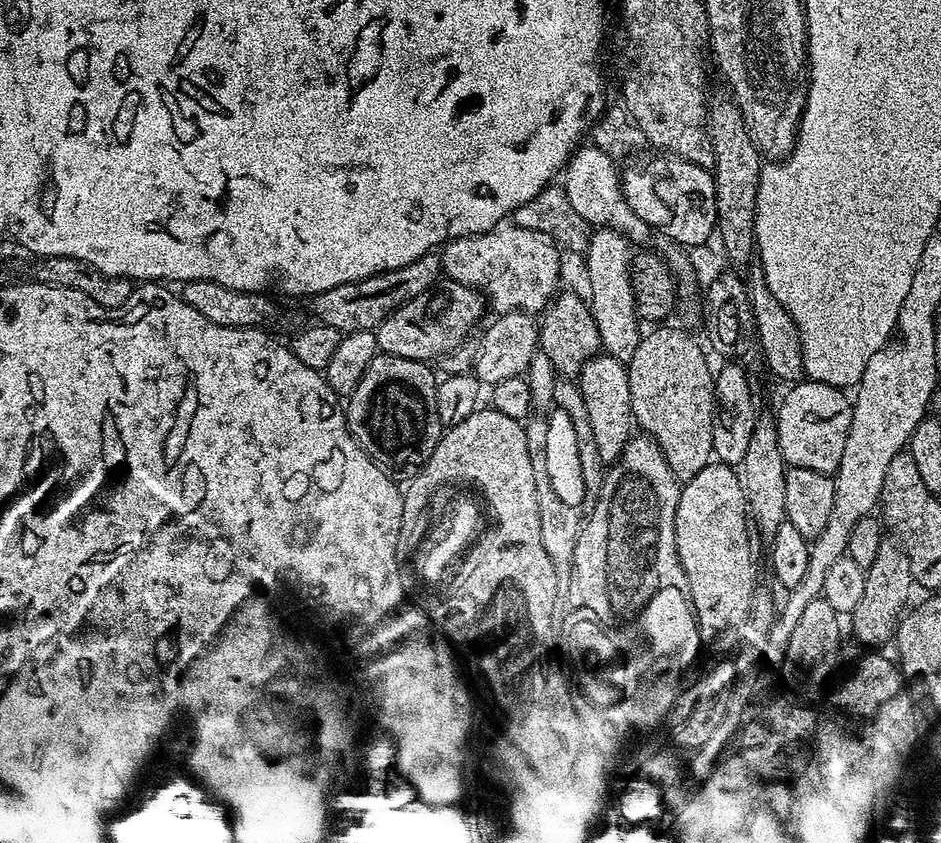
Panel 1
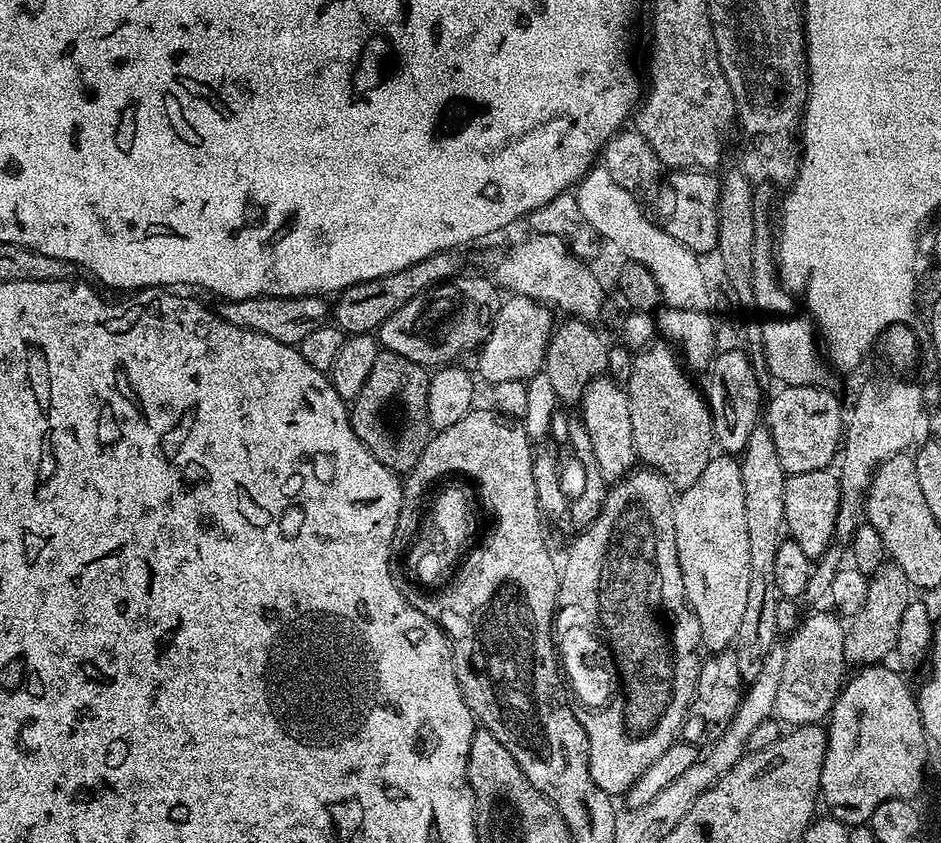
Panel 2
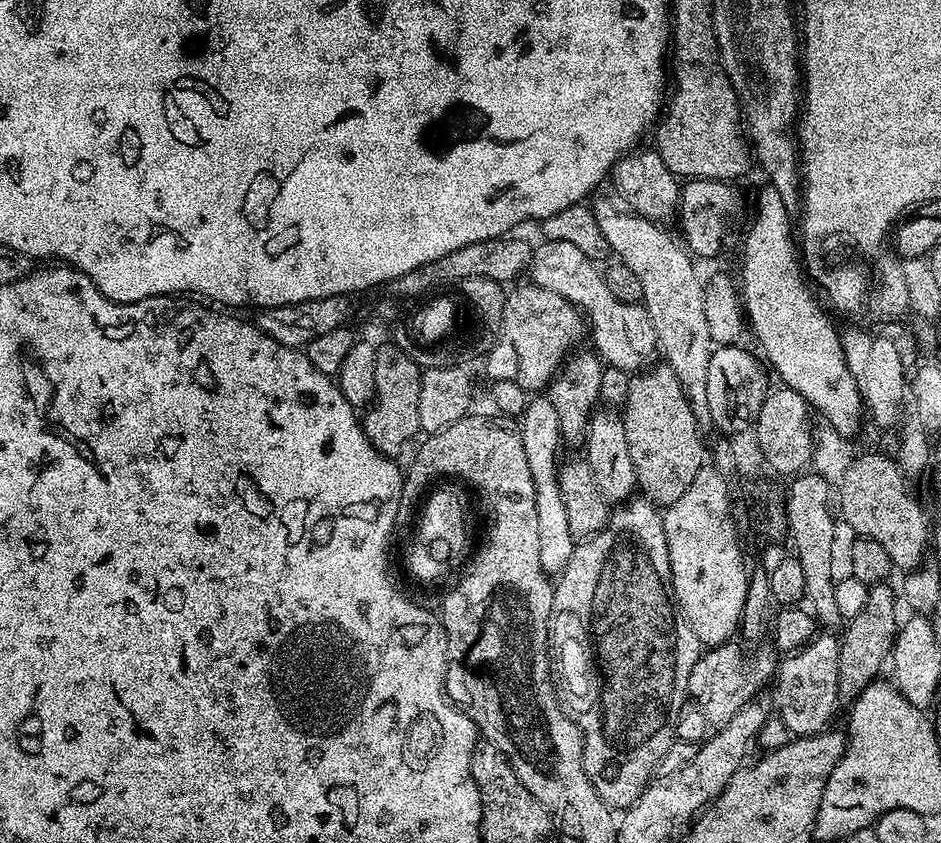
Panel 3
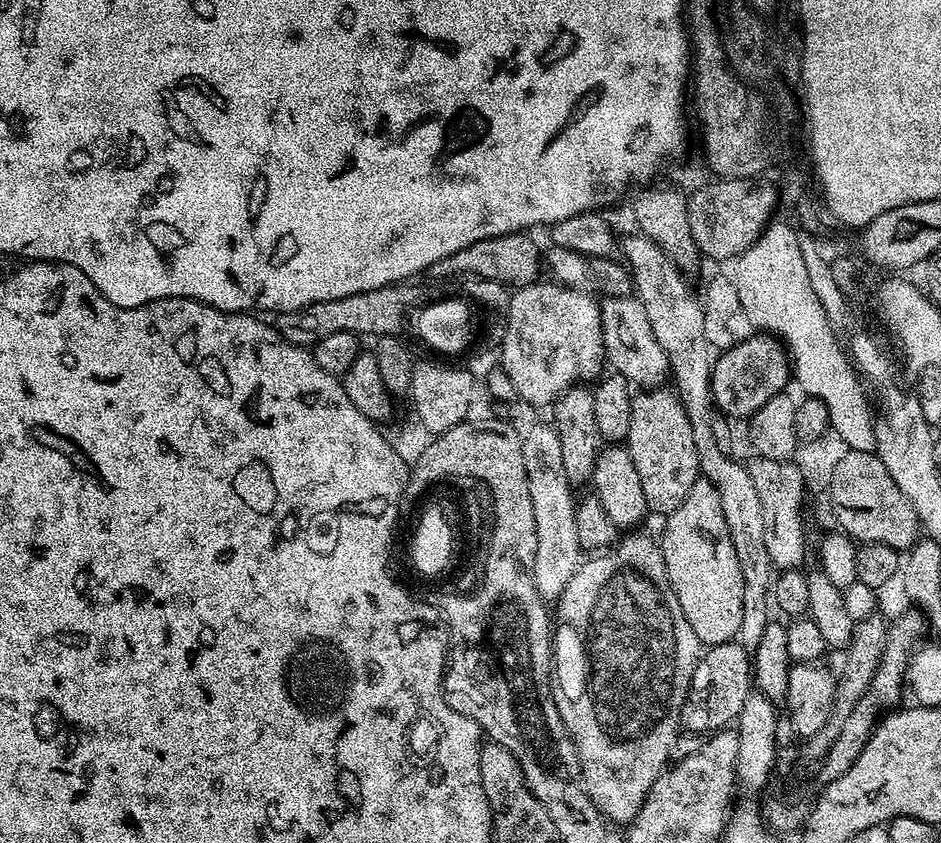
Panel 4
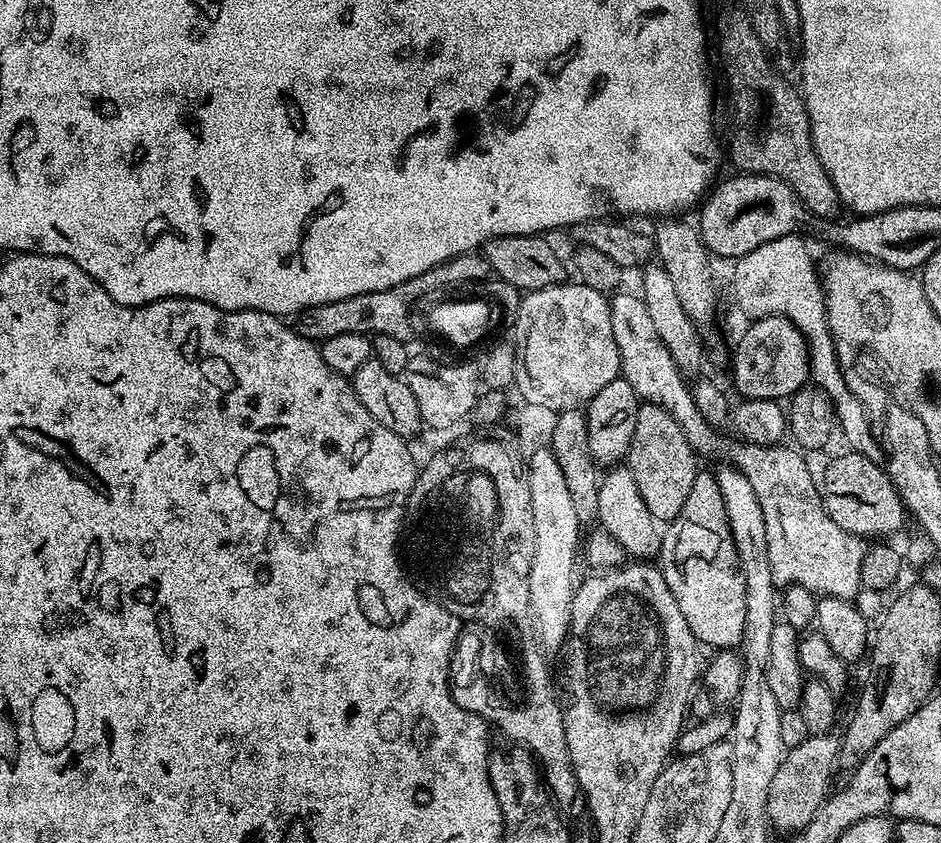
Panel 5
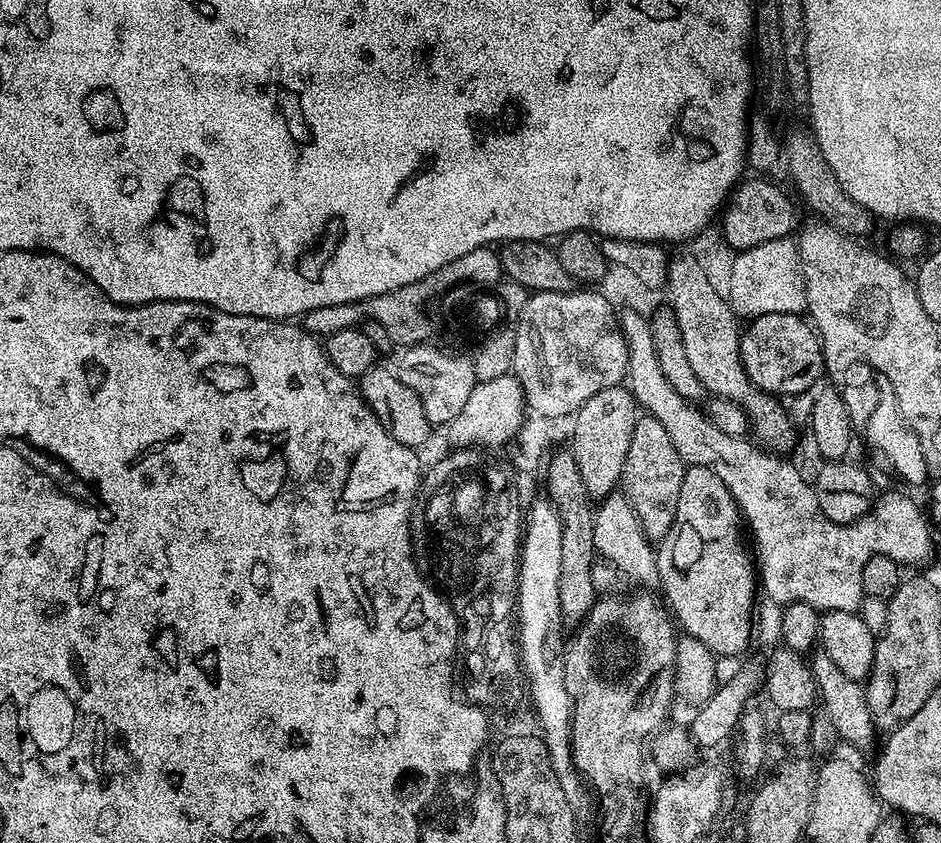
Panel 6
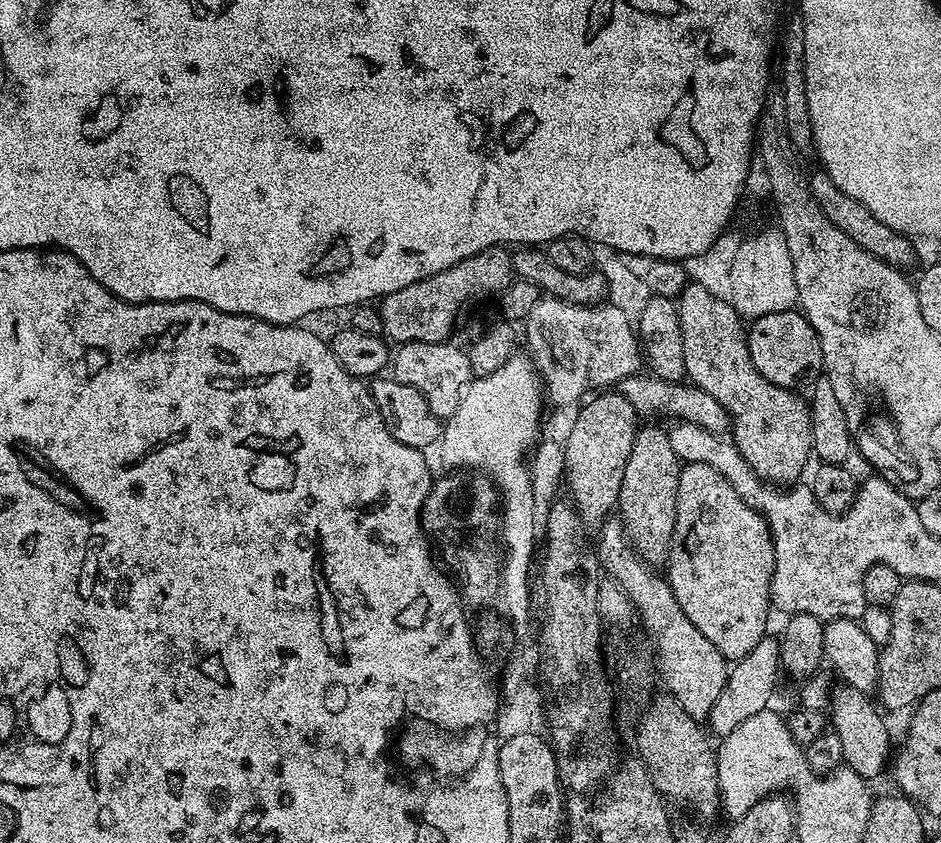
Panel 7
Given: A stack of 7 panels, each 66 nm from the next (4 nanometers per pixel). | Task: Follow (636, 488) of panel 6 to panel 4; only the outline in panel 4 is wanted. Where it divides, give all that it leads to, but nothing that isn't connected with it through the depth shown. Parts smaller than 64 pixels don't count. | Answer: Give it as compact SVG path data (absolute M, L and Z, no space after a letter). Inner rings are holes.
M661 386L651 390L640 390L633 395L630 410L630 430L626 447L630 458L634 458L634 467L638 470L638 478L642 478L642 490L646 494L649 513L664 512L670 514L682 506L682 498L690 494L690 490L701 479L698 446L694 446L694 430L690 426L690 418L686 418L686 410L682 406L675 391Z

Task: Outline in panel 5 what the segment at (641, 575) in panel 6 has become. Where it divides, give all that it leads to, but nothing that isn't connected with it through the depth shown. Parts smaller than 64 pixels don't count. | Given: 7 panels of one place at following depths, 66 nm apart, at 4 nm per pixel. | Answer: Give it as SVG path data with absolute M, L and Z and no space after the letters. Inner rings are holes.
M612 466L605 472L608 473L600 476L598 506L594 513L595 519L600 519L599 527L619 551L621 548L628 555L625 557L655 557L660 550L662 532L658 527L658 521L652 517L650 510L646 510L646 504L642 502L638 484L634 482L634 474L626 466Z

